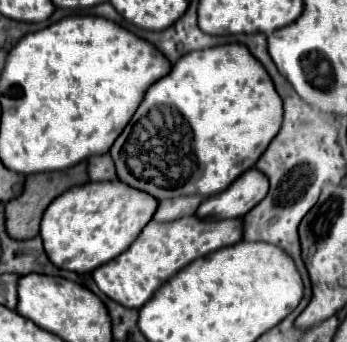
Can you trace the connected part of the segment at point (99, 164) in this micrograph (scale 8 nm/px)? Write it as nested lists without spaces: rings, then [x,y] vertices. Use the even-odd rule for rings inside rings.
[[[94,155],[88,159],[88,175],[90,181],[114,181],[116,169],[110,155]]]

